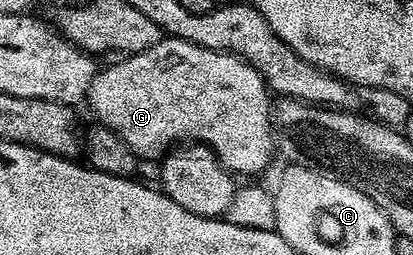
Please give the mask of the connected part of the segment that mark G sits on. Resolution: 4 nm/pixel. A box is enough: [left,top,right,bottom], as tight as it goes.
[87,37,275,176]

